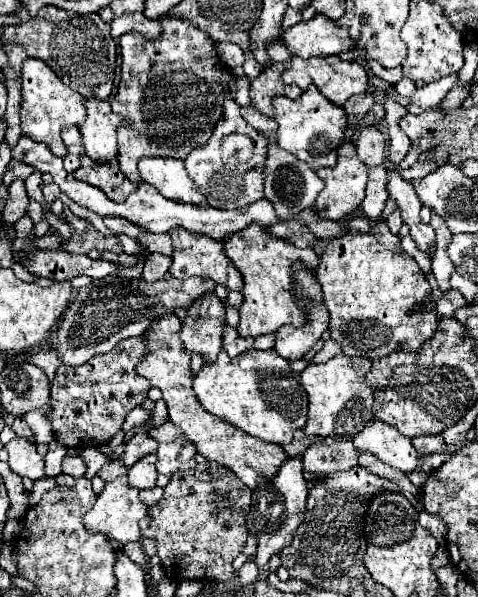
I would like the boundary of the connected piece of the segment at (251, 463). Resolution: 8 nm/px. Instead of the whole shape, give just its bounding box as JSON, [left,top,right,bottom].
[136,313,288,489]

